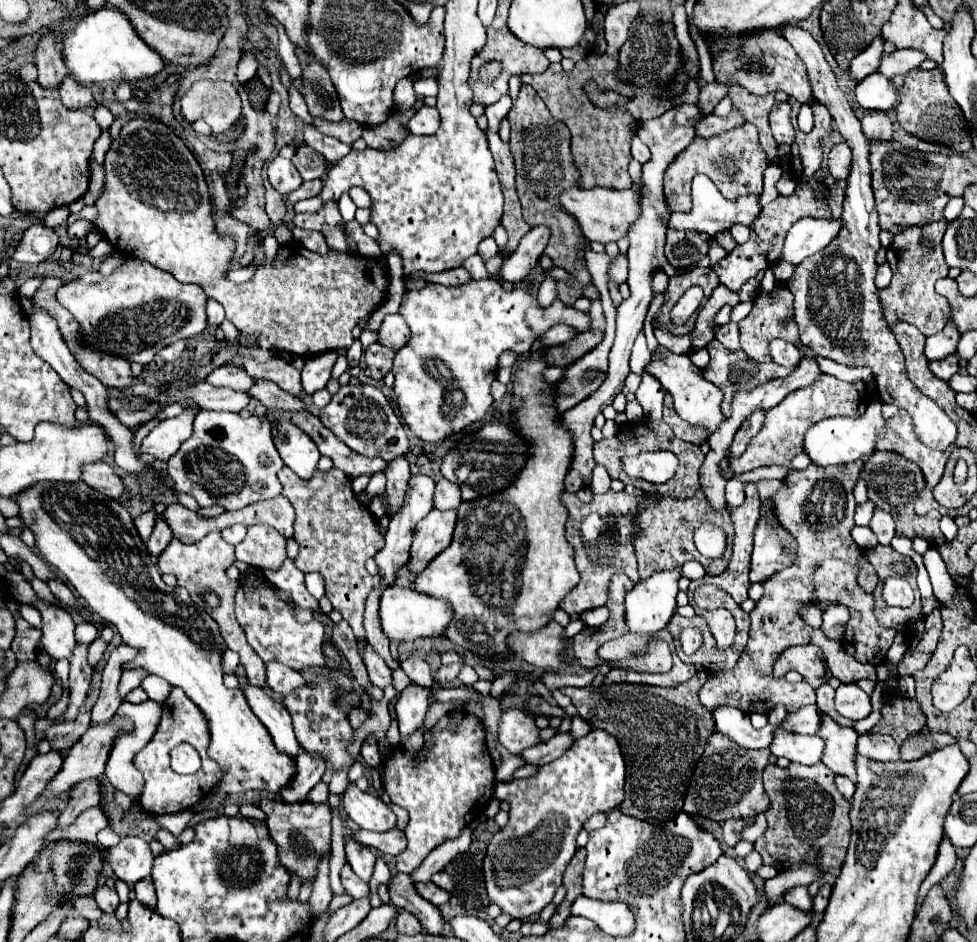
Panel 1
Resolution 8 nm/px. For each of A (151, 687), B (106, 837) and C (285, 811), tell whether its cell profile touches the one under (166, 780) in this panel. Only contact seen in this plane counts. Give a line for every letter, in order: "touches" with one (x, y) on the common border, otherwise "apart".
A: touches (168, 696)
B: apart
C: apart

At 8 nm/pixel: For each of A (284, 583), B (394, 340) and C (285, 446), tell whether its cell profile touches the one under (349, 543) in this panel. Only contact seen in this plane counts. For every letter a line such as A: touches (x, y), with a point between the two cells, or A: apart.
A: touches (297, 567)
B: apart
C: touches (299, 475)

